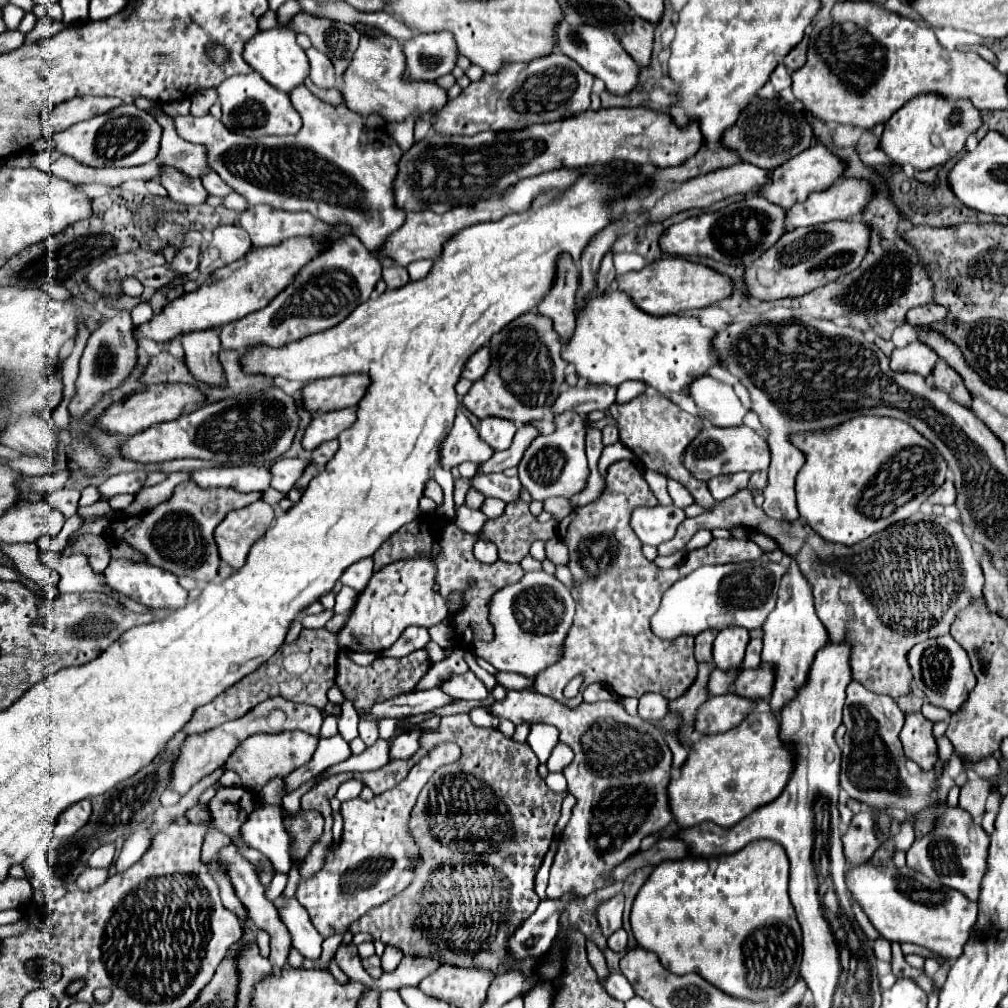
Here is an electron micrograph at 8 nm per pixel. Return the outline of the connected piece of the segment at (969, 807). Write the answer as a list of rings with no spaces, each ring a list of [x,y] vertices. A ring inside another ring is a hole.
[[[973,769],[967,771],[967,783],[961,787],[959,795],[959,807],[965,809],[973,819],[985,813],[985,801],[991,791],[991,785],[1000,785],[1001,782],[991,781],[991,779],[981,779],[973,773]]]

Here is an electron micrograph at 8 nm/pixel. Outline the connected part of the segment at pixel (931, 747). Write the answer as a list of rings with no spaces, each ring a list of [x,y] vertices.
[[[907,713],[905,725],[899,733],[903,743],[903,753],[913,759],[923,771],[935,769],[937,763],[937,743],[933,737],[933,721],[925,719],[921,713]]]

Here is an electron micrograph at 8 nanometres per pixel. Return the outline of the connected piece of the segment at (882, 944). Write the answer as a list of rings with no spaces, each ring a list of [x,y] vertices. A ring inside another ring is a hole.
[[[877,937],[875,943],[873,943],[873,951],[875,951],[875,957],[879,961],[887,961],[887,963],[891,961],[891,943],[887,939]]]

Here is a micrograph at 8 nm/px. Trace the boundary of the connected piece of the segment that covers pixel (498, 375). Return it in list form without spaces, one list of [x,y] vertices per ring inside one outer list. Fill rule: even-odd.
[[[525,313],[495,333],[489,341],[489,349],[493,361],[489,371],[473,383],[461,403],[479,419],[503,417],[515,425],[543,419],[563,389],[567,367],[567,361],[561,357],[559,333],[551,327],[551,319],[539,313]]]

